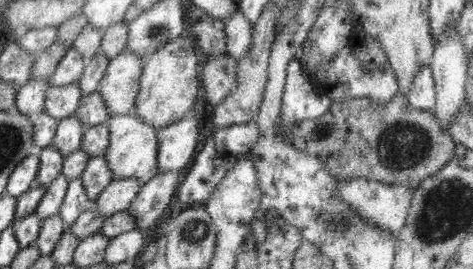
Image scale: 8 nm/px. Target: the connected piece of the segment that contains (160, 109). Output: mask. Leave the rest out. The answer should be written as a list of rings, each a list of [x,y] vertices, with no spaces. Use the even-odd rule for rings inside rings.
[[[184,36],[168,42],[149,55],[141,69],[140,93],[136,97],[133,113],[156,129],[176,123],[191,114],[202,85],[198,75],[198,60],[200,56],[196,55],[192,41]]]

